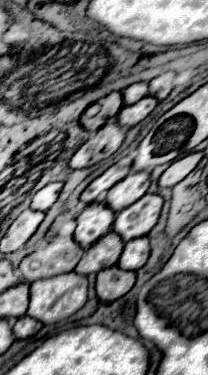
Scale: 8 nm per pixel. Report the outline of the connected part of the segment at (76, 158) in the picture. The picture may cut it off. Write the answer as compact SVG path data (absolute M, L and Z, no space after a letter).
M110 119L104 127L100 127L96 133L90 135L90 139L72 155L70 169L84 169L100 163L102 159L108 159L118 151L126 137L126 127L118 125L118 121Z

